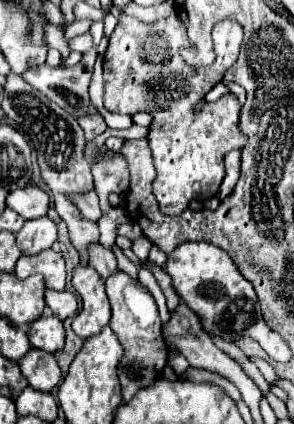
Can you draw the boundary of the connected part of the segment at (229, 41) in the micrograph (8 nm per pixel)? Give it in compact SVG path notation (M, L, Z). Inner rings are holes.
M121 16L103 60L105 108L119 114L147 112L153 116L148 143L157 177L153 193L160 210L167 216L179 216L191 200L213 198L225 178L223 158L229 150L243 150L247 136L239 130L241 106L235 96L225 94L221 100L207 104L205 94L223 80L225 70L235 62L241 46L241 26L231 22L231 28L213 28L215 62L211 66L189 66L179 54L185 48L185 28L163 28L159 22L139 22L131 16ZM203 102L199 112L193 108ZM193 168L203 168L201 176L193 176Z

